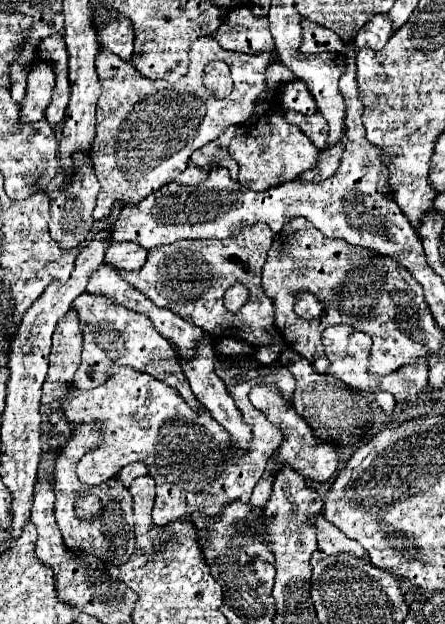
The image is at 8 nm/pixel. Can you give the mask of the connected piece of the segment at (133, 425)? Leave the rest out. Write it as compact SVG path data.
M111 367L103 385L91 391L71 391L61 405L73 427L97 423L105 435L99 447L79 461L77 475L87 485L99 485L115 477L127 461L143 461L157 483L153 507L153 523L157 527L189 517L195 511L205 517L217 517L233 501L249 503L251 491L261 479L269 457L281 445L283 435L251 405L251 383L231 383L227 389L243 421L251 427L251 447L247 451L239 451L233 445L231 435L217 425L203 405L195 411L167 383L131 367Z

